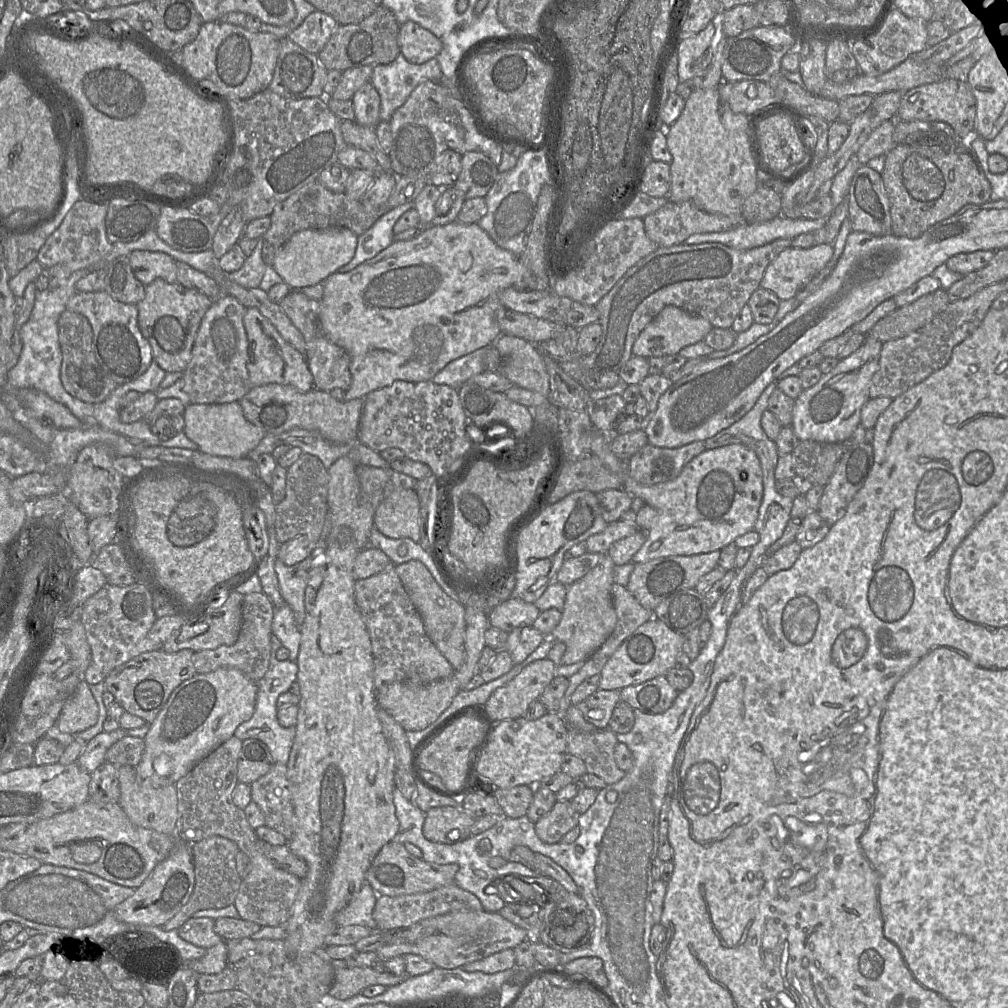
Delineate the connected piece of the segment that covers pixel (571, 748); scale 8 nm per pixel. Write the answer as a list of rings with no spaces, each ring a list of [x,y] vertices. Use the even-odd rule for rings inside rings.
[[[568,725],[567,752],[580,757],[585,762],[587,772],[599,776],[608,785],[626,775],[614,758],[617,743],[616,733],[609,728],[587,733]]]

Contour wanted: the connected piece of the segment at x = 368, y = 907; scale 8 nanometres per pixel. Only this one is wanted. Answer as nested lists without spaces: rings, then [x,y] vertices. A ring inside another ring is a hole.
[[[365,883],[347,906],[336,914],[336,926],[361,925],[375,928],[373,910],[377,899],[378,894],[370,884]]]

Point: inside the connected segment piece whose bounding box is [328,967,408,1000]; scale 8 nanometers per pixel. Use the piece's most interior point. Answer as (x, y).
(348, 982)

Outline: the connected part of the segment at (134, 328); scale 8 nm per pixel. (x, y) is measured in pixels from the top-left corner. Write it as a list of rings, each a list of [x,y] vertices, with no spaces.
[[[105,290],[99,292],[76,292],[67,303],[67,309],[80,313],[90,322],[93,329],[94,353],[104,372],[117,384],[122,385],[137,379],[153,362],[150,343],[142,335],[138,324],[138,307],[112,298]]]

